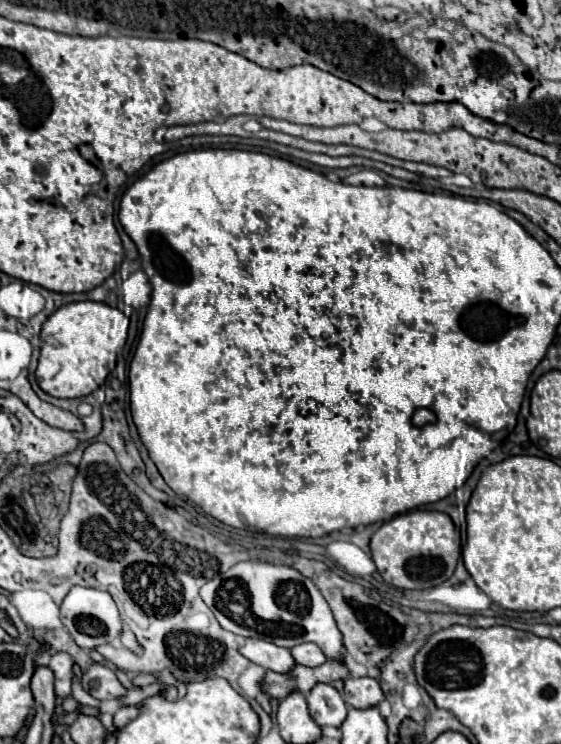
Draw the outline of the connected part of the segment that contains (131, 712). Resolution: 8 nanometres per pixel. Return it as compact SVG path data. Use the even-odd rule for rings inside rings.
M122 706L122 708L114 714L114 724L116 724L118 728L124 728L130 720L138 718L138 714L140 714L140 708L138 708L138 706Z

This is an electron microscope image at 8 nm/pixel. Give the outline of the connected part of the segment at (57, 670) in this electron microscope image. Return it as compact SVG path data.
M58 652L50 658L50 664L48 664L52 670L54 670L54 676L56 676L56 696L60 698L66 698L70 696L72 692L72 680L74 680L74 672L72 672L72 666L74 666L74 660L70 654L64 654L64 652Z

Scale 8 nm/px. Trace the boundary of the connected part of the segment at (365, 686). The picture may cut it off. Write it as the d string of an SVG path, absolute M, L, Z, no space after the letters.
M348 678L344 684L344 702L352 708L374 708L386 698L378 680L374 678Z

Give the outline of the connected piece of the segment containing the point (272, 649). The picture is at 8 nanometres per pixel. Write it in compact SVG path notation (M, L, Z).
M246 640L242 646L242 654L252 662L266 670L288 674L294 670L296 660L288 648L280 648L266 640Z

